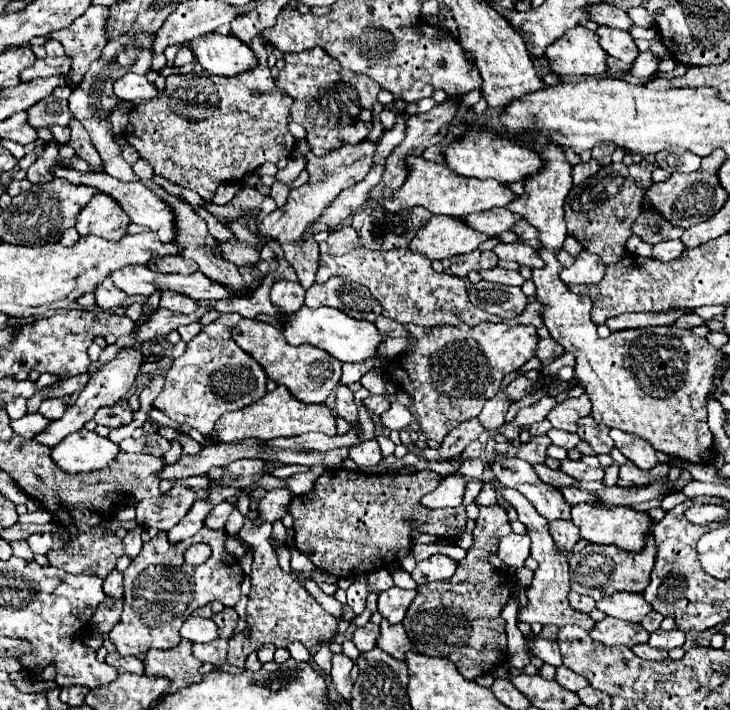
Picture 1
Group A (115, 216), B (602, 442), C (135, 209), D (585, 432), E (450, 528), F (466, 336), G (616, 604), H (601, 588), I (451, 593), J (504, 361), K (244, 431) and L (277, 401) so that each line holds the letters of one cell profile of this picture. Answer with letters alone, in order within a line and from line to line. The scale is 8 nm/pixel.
A
B D
C
E
F J
G
H
I
K L

